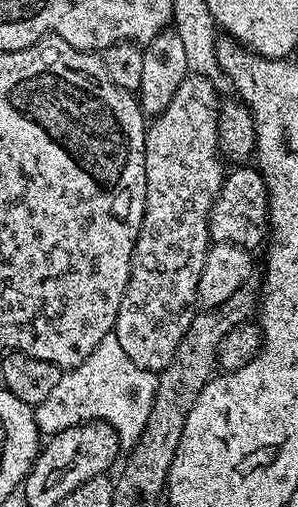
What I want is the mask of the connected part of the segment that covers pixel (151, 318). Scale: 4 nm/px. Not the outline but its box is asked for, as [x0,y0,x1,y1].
[113,74,225,373]

